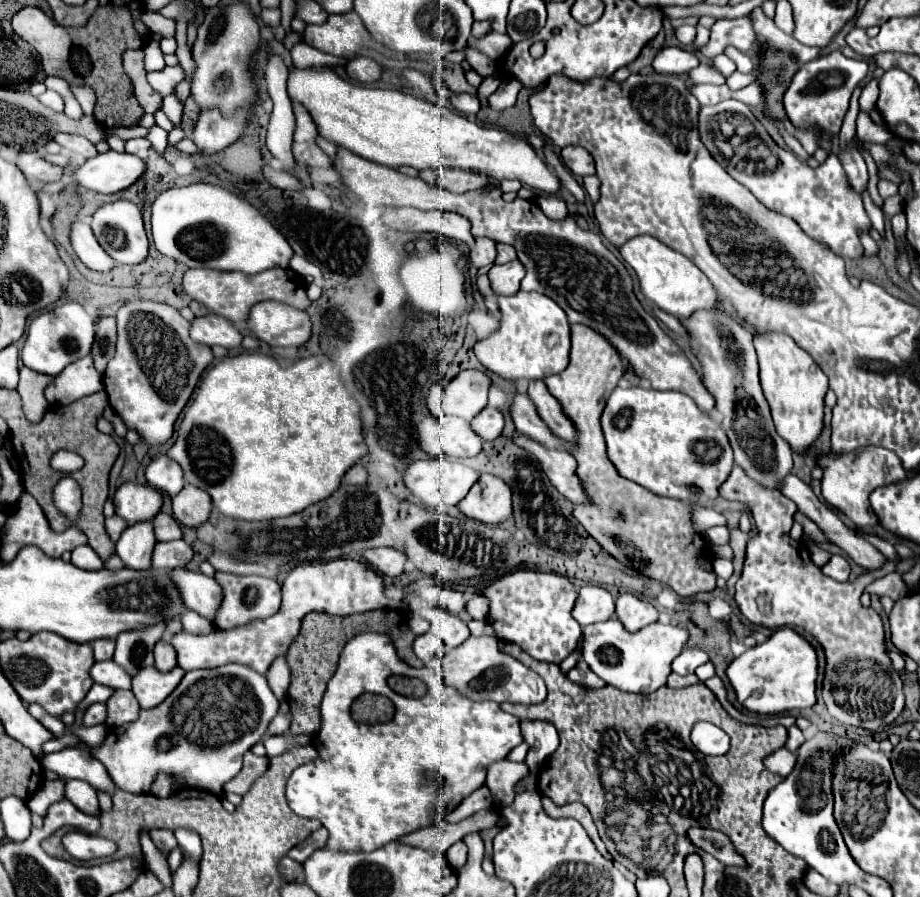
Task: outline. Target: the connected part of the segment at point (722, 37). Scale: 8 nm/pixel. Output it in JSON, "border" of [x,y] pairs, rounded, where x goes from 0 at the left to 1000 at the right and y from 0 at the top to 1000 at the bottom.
{"border":[[[780,20],[772,33],[772,47],[765,54],[761,54],[761,58],[767,65],[785,60],[791,49],[800,51],[807,58],[815,58],[820,54],[822,40],[813,20]]]}

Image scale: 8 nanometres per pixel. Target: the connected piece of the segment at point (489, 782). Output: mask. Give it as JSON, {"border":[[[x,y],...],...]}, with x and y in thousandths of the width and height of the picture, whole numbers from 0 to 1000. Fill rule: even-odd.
{"border":[[[546,847],[546,849],[533,852],[530,863],[528,863],[528,876],[533,878],[537,896],[541,901],[548,901],[557,894],[559,874],[563,872],[563,867],[570,867],[572,863],[574,863],[574,856],[570,849],[561,852],[561,849]]]}

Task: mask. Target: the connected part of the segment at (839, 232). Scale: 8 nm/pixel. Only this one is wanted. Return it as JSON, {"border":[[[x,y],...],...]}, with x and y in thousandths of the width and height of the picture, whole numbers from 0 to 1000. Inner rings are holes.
{"border":[[[789,111],[778,118],[761,118],[759,147],[772,174],[776,174],[776,178],[828,227],[863,243],[878,263],[898,272],[913,285],[930,288],[939,281],[933,268],[933,256],[943,256],[946,245],[939,236],[937,221],[924,210],[915,183],[907,172],[883,190],[859,167],[846,165],[820,127],[813,125],[813,118],[800,111]]]}

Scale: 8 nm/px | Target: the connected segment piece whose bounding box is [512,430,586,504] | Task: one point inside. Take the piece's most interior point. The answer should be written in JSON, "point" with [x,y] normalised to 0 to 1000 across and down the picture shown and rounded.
{"point":[608,520]}

